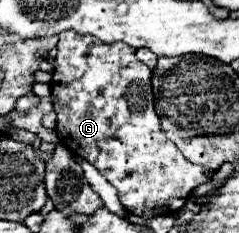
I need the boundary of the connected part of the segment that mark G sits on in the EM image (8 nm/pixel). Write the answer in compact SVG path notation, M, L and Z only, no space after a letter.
M65 31L59 35L59 53L55 57L55 73L51 81L53 107L57 113L57 135L61 143L77 157L89 161L117 191L121 205L139 217L175 215L201 183L209 183L213 173L207 167L189 163L173 141L161 131L155 113L155 97L151 89L151 69L135 57L135 49L125 43L103 43L93 35Z

